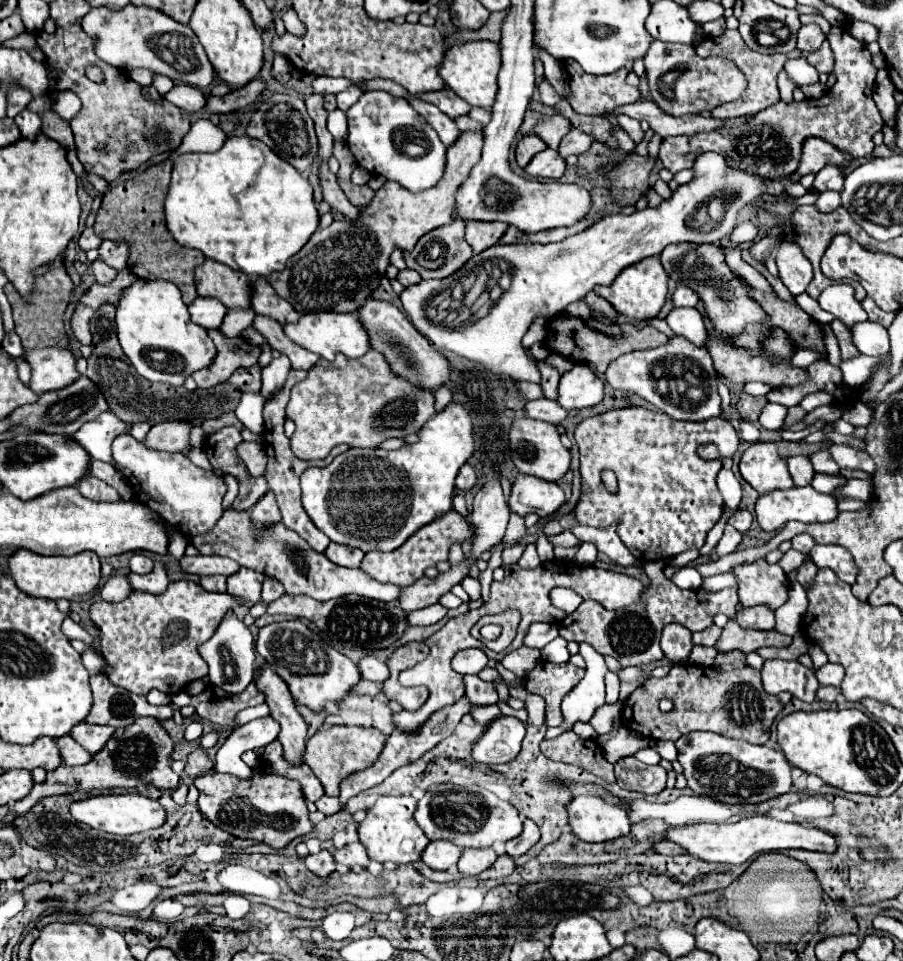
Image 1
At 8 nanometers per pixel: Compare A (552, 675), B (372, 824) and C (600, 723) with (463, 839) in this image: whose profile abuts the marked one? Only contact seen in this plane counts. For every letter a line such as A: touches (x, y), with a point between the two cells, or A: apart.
A: apart
B: touches (418, 824)
C: apart

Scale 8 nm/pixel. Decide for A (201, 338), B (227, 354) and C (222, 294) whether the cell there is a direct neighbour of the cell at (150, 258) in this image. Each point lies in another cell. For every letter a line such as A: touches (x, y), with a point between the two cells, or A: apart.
A: touches (171, 282)
B: apart
C: touches (193, 277)

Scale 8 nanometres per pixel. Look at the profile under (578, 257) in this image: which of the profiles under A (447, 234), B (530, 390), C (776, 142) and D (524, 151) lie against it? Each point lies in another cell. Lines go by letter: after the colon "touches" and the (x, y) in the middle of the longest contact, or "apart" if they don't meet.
A: touches (433, 278)
B: touches (527, 381)
C: touches (730, 164)
D: apart

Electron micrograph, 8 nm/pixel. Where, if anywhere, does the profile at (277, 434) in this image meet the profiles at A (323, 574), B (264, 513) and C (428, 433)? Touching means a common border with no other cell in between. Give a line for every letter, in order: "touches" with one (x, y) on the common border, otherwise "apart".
A: touches (302, 537)
B: touches (277, 502)
C: touches (301, 494)

